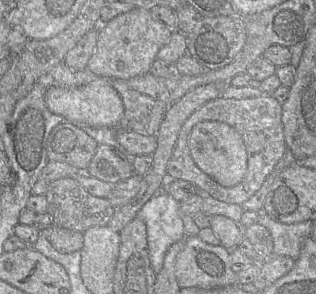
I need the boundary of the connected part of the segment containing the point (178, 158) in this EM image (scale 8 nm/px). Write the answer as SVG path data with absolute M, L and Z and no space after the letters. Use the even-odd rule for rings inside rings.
M265 93L260 97L234 99L219 97L214 100L206 102L199 109L197 109L184 122L179 132L176 145L173 150L172 157L167 165L167 179L181 179L194 183L203 193L208 193L211 197L230 204L242 205L245 201L251 198L262 186L267 176L273 171L276 164L283 157L286 152L286 143L283 133L282 124L282 104L269 93ZM202 121L219 121L226 123L233 127L242 137L246 152L247 152L247 172L243 180L235 186L224 187L212 179L209 175L203 172L194 162L189 148L189 135L193 127Z

